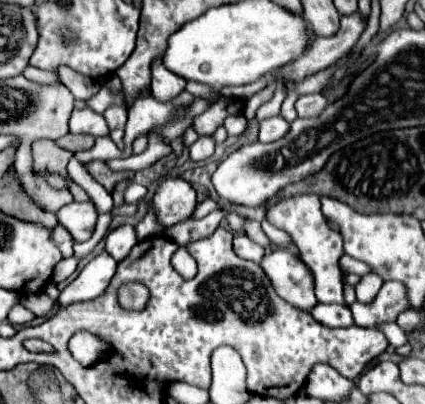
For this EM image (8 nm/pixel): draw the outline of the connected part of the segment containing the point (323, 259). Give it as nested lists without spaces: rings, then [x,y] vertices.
[[[294,195],[294,197],[286,197],[270,207],[266,207],[266,219],[286,231],[292,239],[292,243],[298,247],[300,251],[300,259],[310,267],[312,275],[314,275],[314,285],[316,285],[316,299],[320,303],[344,303],[344,295],[342,295],[342,271],[340,271],[340,257],[344,255],[344,247],[342,247],[342,235],[334,233],[328,223],[326,217],[320,211],[320,197],[318,195]]]

